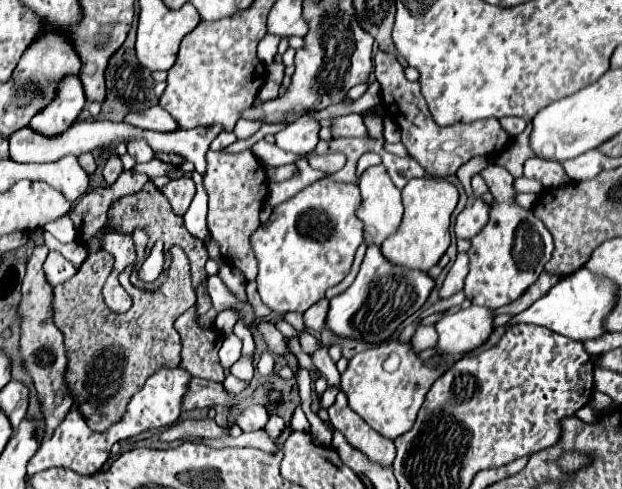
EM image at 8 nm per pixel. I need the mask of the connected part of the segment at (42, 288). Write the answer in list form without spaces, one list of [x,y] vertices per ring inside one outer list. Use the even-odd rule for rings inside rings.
[[[34,247],[28,267],[26,267],[26,275],[22,281],[22,303],[18,313],[22,315],[22,357],[24,357],[24,365],[30,373],[30,377],[34,379],[34,387],[38,391],[38,399],[42,403],[44,409],[44,419],[46,419],[46,431],[52,433],[52,429],[58,427],[58,423],[62,423],[62,417],[70,411],[70,407],[74,405],[74,397],[66,385],[66,347],[64,347],[64,335],[62,331],[54,325],[52,321],[52,299],[54,299],[54,289],[52,285],[46,281],[42,263],[48,255],[48,247]]]

